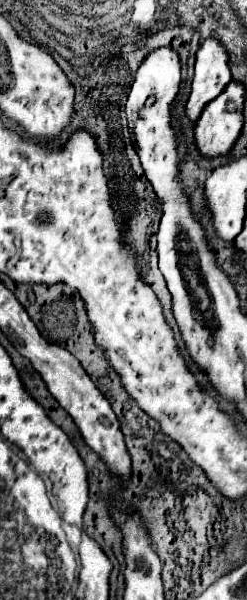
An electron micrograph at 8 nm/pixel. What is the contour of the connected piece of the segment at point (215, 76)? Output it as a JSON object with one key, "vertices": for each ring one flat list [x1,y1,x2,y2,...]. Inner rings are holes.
{"vertices":[[207,37,197,51,195,77,187,101,187,117,191,121,197,121,205,105,213,101,221,93,221,89,227,87,229,81,231,81,231,71,229,71,227,49,217,37]]}

